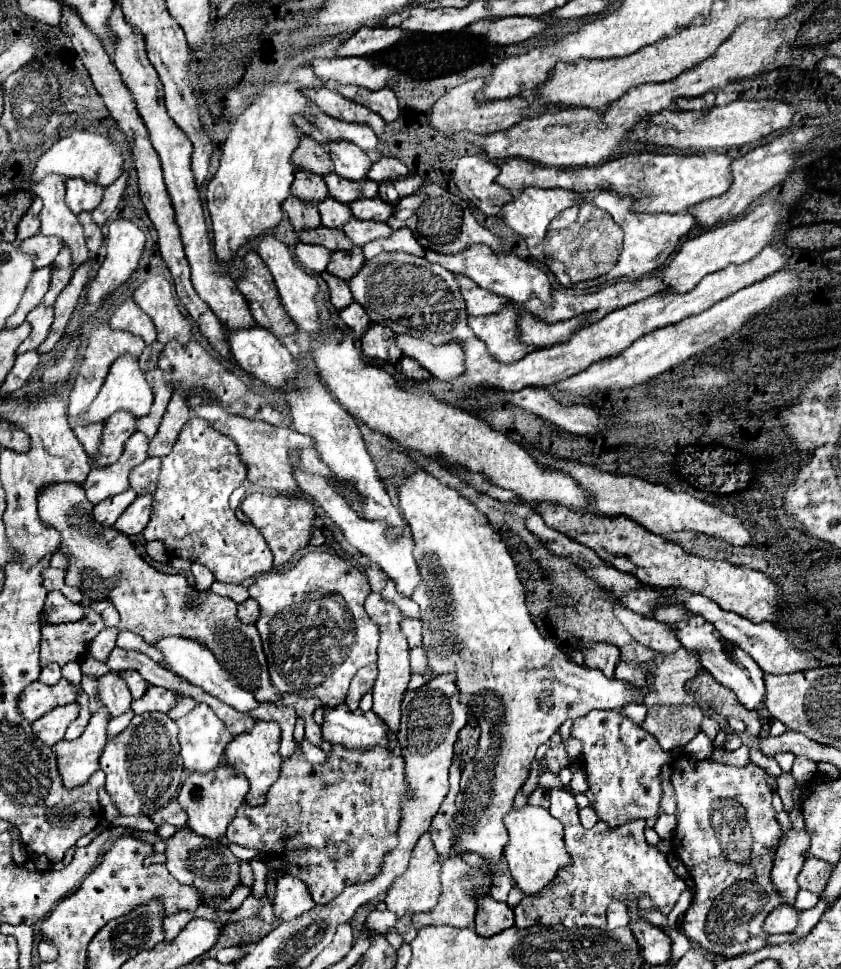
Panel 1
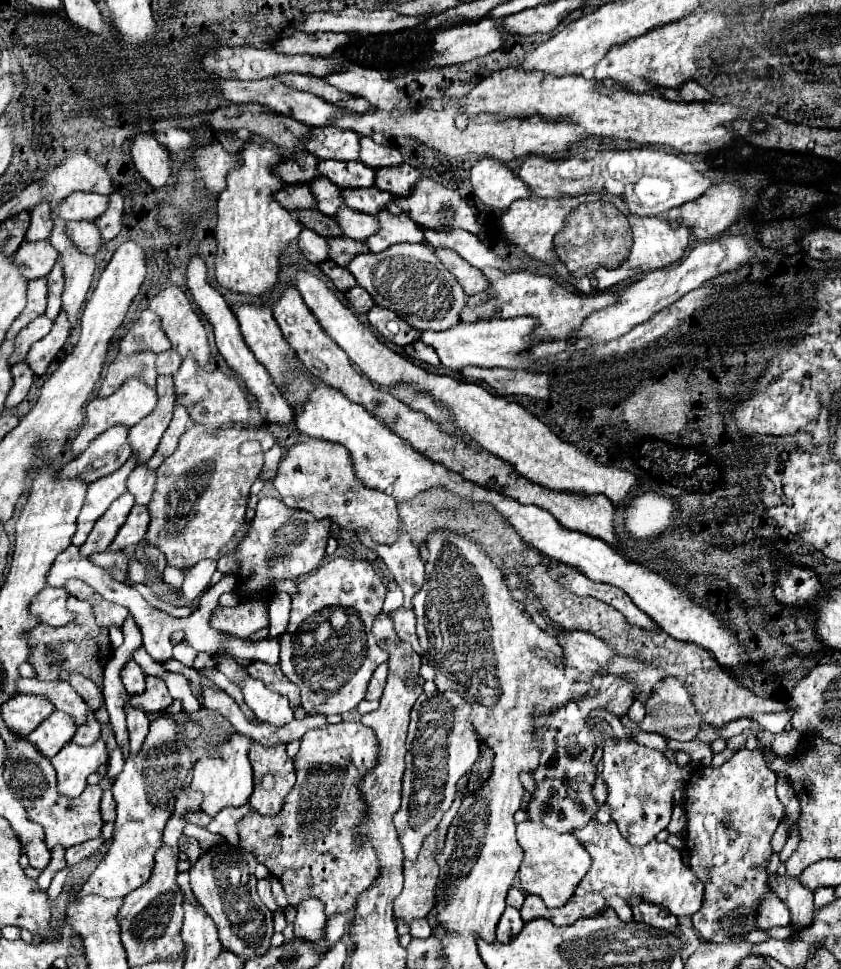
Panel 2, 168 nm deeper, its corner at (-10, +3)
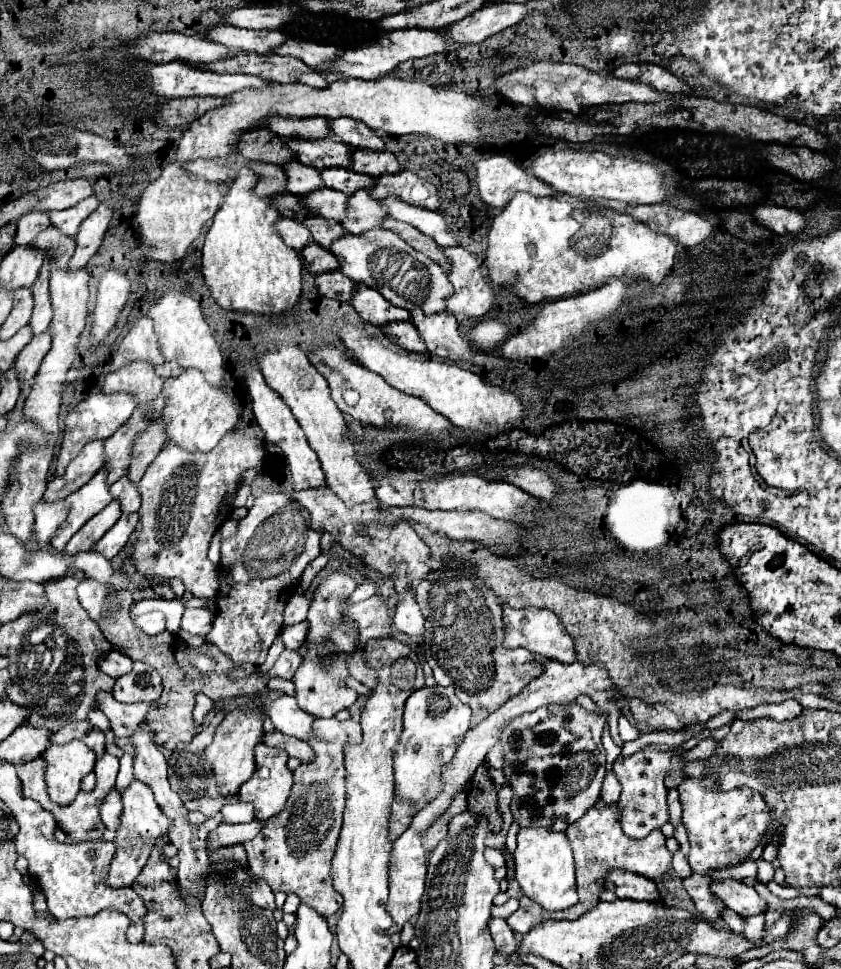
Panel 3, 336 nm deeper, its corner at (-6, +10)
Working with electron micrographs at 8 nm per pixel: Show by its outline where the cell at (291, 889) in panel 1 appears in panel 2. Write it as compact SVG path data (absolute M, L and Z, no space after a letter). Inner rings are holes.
M306 897L296 905L294 933L298 937L318 941L318 937L322 937L322 925L324 923L326 923L324 905L316 897Z

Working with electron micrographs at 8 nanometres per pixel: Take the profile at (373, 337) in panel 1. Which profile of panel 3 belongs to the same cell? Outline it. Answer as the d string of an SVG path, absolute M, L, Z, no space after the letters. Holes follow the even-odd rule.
M356 284L354 300L350 300L350 306L360 314L362 320L374 326L382 326L386 322L410 320L410 314L404 308L392 306L378 290L366 284Z

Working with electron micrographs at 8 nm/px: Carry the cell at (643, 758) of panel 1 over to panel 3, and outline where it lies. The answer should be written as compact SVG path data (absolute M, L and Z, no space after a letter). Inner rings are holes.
M644 748L632 756L620 756L614 762L612 770L622 784L622 794L618 800L622 812L620 822L622 822L622 830L630 838L644 838L650 830L662 828L662 824L668 822L668 804L666 804L668 790L664 786L664 778L670 772L670 758L672 752Z

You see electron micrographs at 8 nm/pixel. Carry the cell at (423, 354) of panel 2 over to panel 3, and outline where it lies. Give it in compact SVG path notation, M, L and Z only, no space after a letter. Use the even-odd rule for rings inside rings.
M388 322L386 326L380 326L382 334L388 336L390 342L402 346L408 352L426 352L426 346L418 332L414 330L412 322Z

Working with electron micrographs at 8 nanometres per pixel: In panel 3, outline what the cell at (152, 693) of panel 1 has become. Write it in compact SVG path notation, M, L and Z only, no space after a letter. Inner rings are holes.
M134 662L134 668L116 680L112 696L118 702L154 702L162 696L162 678L160 674L144 664Z

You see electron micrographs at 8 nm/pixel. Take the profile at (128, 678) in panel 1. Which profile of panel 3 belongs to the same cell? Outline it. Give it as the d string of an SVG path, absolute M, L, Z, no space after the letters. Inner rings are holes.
M110 650L110 652L106 652L106 654L102 654L102 656L98 658L98 668L100 668L104 674L112 676L112 678L120 678L122 674L128 674L132 664L134 664L134 662L132 662L130 658L126 658L126 654L122 654L122 652L118 652L118 650Z

